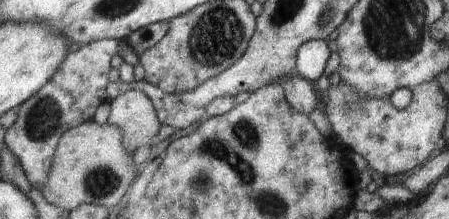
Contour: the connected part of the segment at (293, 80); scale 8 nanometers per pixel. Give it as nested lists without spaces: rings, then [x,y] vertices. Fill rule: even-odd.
[[[293,74],[284,79],[282,83],[288,102],[301,114],[310,115],[316,107],[320,107],[317,92],[307,79],[299,74]]]

